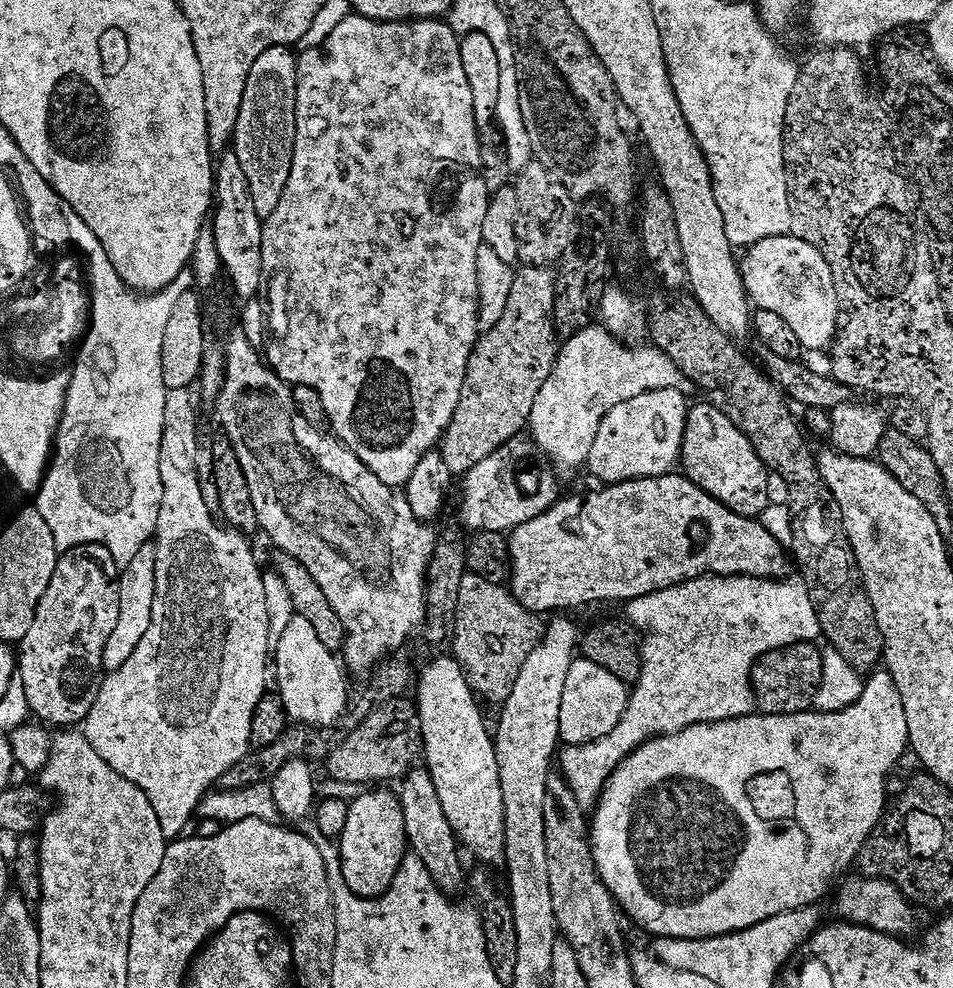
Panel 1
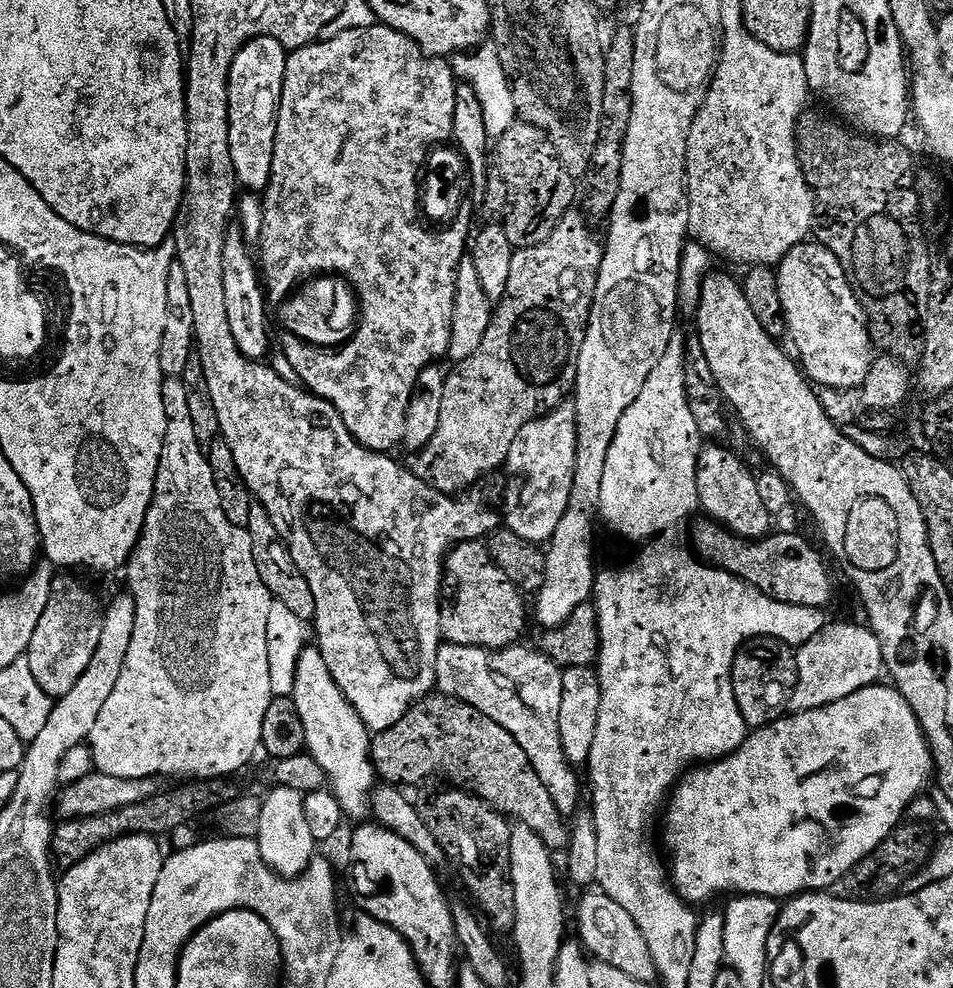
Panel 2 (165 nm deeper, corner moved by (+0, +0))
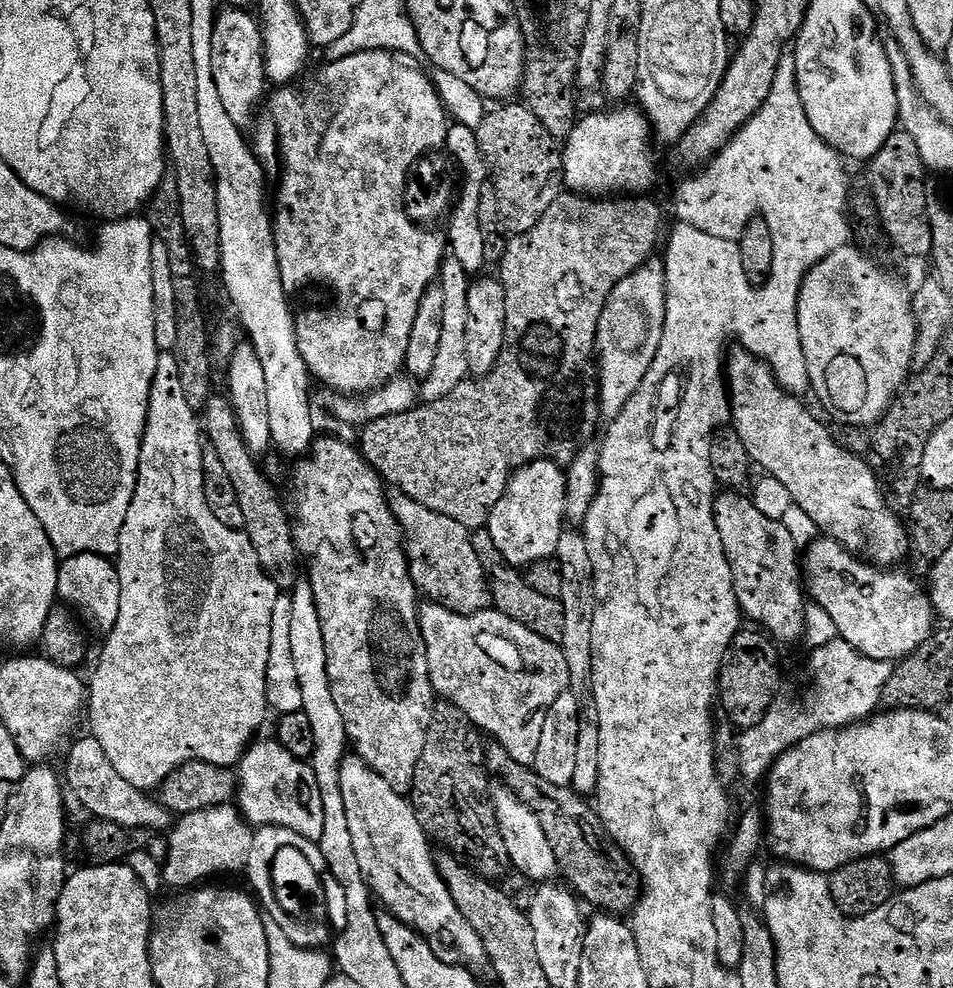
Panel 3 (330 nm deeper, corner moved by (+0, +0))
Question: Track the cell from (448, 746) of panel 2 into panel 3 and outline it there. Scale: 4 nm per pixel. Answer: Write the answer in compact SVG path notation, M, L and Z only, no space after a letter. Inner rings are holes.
M492 742L485 747L484 762L489 773L493 777L500 776L499 783L509 788L538 818L550 842L550 850L554 850L559 875L568 879L567 887L585 905L593 904L596 910L608 914L631 913L642 892L636 869L626 853L609 840L608 833L600 825L595 807L585 797L572 791L571 787L555 788L546 784L529 765L514 762L501 744Z

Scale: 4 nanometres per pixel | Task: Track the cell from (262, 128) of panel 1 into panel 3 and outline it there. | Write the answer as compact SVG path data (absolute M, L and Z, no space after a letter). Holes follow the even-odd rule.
M228 8L219 13L214 26L212 43L212 61L214 62L214 83L218 85L218 95L226 105L230 118L241 128L253 123L252 115L264 96L264 34L257 17L240 8Z

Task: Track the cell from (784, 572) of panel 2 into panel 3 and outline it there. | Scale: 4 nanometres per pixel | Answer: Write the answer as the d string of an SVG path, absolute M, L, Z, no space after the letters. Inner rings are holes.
M817 538L802 556L802 583L811 603L822 606L834 621L839 639L846 641L866 658L899 662L923 646L934 631L934 609L929 593L920 589L912 576L900 570L878 568L847 552L837 540Z

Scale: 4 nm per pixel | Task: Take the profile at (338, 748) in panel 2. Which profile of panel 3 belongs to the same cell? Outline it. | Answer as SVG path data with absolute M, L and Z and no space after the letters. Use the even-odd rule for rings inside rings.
M355 754L344 757L340 767L340 785L350 838L354 838L354 854L358 854L360 867L368 870L371 864L377 864L380 873L389 874L392 878L396 898L386 904L387 911L425 938L445 932L452 939L457 954L465 960L461 960L465 965L483 965L486 957L482 938L462 916L450 896L450 890L441 880L435 866L433 845L418 822L411 799L396 792L382 774L370 770L370 766L366 766L366 762Z

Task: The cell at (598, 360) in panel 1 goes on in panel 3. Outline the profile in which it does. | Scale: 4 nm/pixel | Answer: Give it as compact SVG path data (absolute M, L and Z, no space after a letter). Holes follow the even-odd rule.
M535 460L512 473L486 527L490 538L494 538L494 546L498 546L498 554L513 568L523 570L534 562L555 557L559 539L566 530L567 481L565 469L552 460Z

